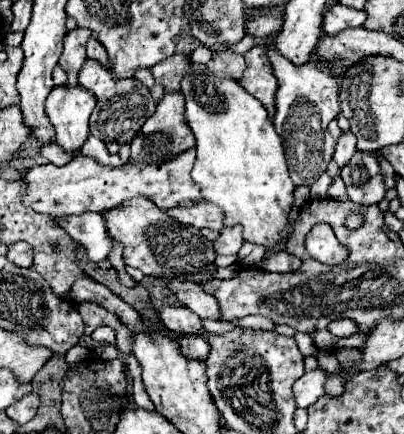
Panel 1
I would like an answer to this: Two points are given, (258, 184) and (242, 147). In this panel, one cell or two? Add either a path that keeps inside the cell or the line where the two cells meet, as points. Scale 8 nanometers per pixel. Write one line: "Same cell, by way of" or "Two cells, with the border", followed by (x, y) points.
Same cell, by way of (242, 156)

